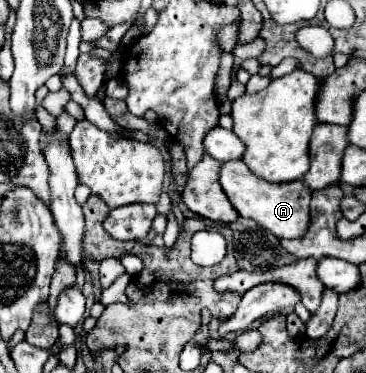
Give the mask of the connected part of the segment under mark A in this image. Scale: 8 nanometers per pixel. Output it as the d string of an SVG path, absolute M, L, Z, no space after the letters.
M241 160L225 162L221 168L221 186L231 200L233 208L243 218L255 220L265 230L273 232L279 240L281 238L301 238L309 228L309 200L311 188L305 182L285 182L285 184L271 184L259 176L255 176Z

